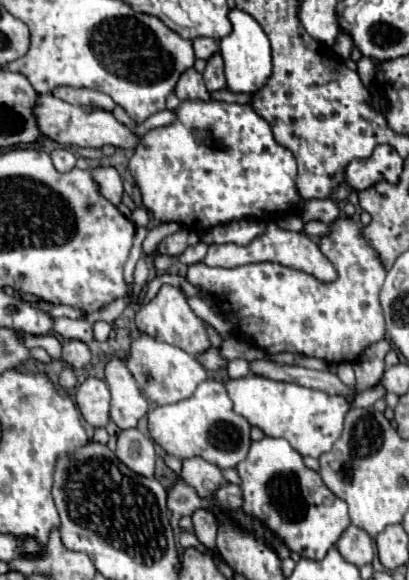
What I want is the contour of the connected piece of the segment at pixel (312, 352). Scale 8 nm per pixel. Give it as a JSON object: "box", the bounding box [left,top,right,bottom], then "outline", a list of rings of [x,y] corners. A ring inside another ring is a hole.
{"box":[186,217,386,363],"outline":[[[340,217],[334,221],[334,229],[328,237],[316,239],[320,251],[334,263],[338,271],[338,279],[334,283],[320,283],[312,275],[288,269],[280,263],[252,263],[234,269],[226,267],[208,267],[204,263],[194,263],[188,267],[186,279],[192,285],[206,289],[214,299],[222,299],[222,305],[232,309],[236,315],[236,327],[242,335],[252,339],[266,353],[302,353],[306,357],[318,357],[328,363],[352,363],[364,351],[364,347],[384,339],[384,317],[380,307],[380,289],[384,285],[386,271],[380,265],[374,249],[360,237],[360,225],[348,217]]]}

